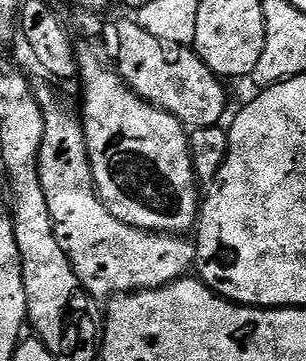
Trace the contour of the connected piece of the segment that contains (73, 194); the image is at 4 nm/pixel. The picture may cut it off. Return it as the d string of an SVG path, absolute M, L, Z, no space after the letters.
M35 85L34 95L42 105L44 116L44 136L38 157L40 184L44 184L56 241L64 256L68 256L83 291L106 300L135 290L158 290L187 277L198 261L197 245L186 236L157 234L116 220L94 189L81 121L58 103L52 87Z

